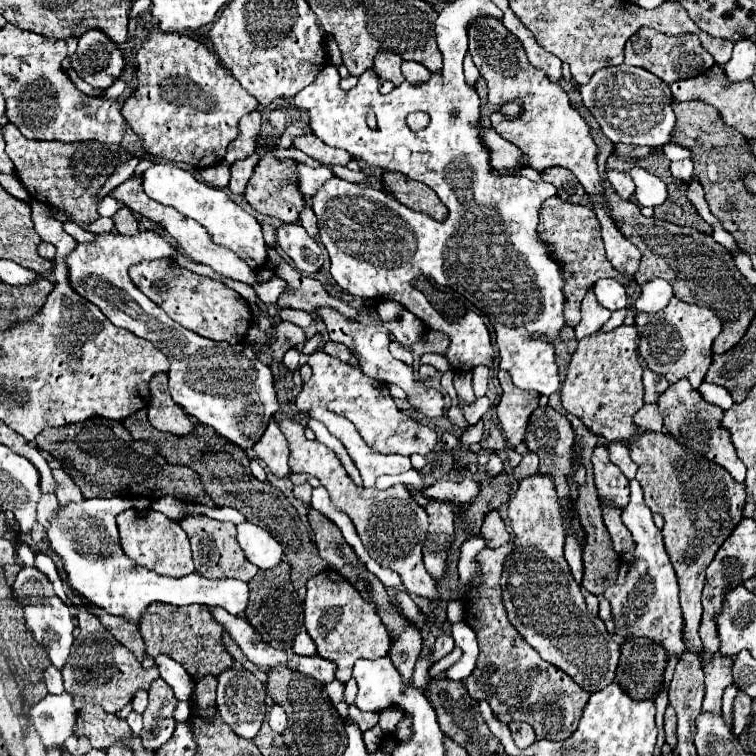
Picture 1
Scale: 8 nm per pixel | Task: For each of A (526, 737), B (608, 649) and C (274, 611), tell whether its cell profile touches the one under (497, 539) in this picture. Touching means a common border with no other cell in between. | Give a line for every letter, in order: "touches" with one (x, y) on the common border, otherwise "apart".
A: apart
B: touches (509, 532)
C: apart

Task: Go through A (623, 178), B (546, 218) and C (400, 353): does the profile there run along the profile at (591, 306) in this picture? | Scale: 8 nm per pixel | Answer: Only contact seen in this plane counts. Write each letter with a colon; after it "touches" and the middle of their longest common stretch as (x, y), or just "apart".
A: apart
B: touches (580, 307)
C: apart

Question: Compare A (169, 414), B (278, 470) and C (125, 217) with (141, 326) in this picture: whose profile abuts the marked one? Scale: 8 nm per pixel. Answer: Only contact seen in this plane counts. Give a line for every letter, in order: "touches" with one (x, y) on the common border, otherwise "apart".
A: touches (173, 399)
B: touches (263, 432)
C: touches (127, 234)

